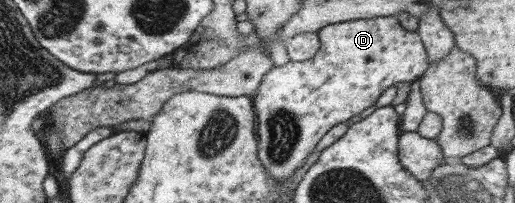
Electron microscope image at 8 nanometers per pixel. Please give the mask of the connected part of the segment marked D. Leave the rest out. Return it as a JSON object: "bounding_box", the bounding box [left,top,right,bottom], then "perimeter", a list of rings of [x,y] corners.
{"bounding_box":[252,16,428,186],"perimeter":[[[396,16],[372,17],[367,19],[356,19],[336,24],[329,24],[328,26],[319,28],[316,32],[318,39],[318,49],[310,58],[300,62],[286,62],[282,66],[270,68],[266,74],[262,75],[262,80],[256,88],[256,94],[252,96],[252,101],[255,102],[256,111],[256,136],[259,136],[259,159],[265,166],[267,173],[278,183],[278,186],[284,186],[284,183],[291,177],[294,169],[297,169],[307,158],[309,152],[316,146],[316,143],[324,137],[330,128],[339,123],[346,123],[350,118],[356,116],[366,110],[368,106],[376,103],[378,97],[388,88],[397,83],[414,83],[422,76],[424,70],[428,66],[428,56],[424,51],[423,44],[416,32],[408,32],[398,25]]]}

